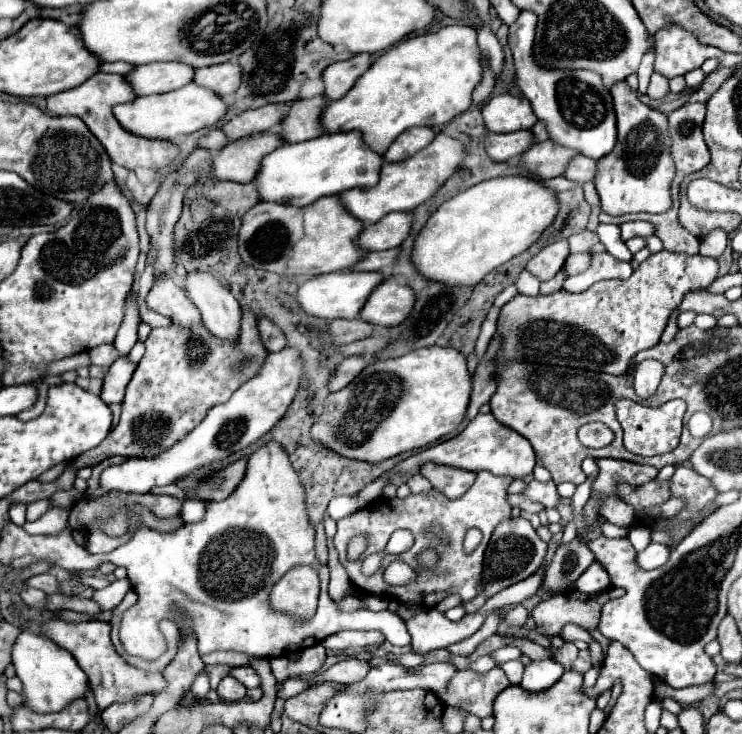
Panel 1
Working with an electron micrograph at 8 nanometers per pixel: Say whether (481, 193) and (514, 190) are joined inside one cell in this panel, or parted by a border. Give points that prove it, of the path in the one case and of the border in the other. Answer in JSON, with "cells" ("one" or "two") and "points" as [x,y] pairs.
{"cells":"one","points":[[497,197]]}

